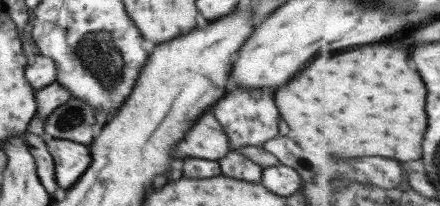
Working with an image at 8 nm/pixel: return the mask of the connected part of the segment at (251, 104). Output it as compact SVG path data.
M232 90L216 102L212 114L216 116L218 124L224 128L232 150L236 150L240 146L260 146L262 142L266 142L278 134L278 130L276 130L278 110L274 106L272 96L264 90L250 90L250 92Z

